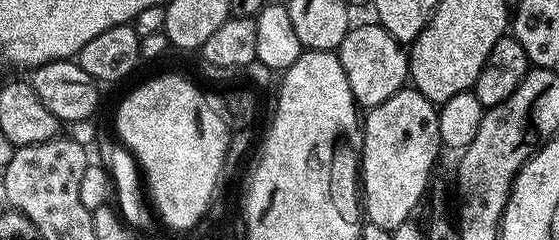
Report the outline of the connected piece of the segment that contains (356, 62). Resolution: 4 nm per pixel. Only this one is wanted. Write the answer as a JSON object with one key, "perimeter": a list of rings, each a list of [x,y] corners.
{"perimeter":[[[376,22],[350,27],[336,53],[341,60],[343,74],[347,74],[347,86],[351,86],[353,99],[362,109],[368,110],[387,102],[387,98],[406,87],[409,80],[406,49],[401,41]]]}

